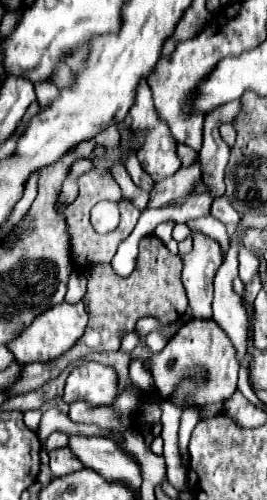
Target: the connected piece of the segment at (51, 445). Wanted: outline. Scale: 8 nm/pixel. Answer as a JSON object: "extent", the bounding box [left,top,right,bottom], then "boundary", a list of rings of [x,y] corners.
{"extent":[42,432,69,452],"boundary":[[[61,432],[52,433],[42,445],[42,449],[46,452],[64,447],[68,443],[69,437]]]}

